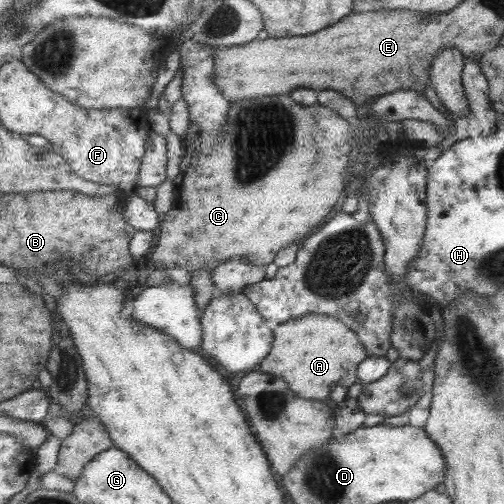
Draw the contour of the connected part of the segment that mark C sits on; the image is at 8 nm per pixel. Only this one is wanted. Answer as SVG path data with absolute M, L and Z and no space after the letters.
M274 94L273 96L247 98L247 100L231 102L231 110L229 110L227 118L229 118L229 126L224 127L227 128L225 134L211 134L211 132L199 128L199 124L196 122L191 121L187 134L182 137L184 153L180 165L180 177L175 182L173 210L165 214L157 245L152 254L151 261L154 263L156 270L180 267L190 274L199 270L213 270L214 272L221 264L231 261L234 257L248 261L251 265L265 267L265 265L276 260L278 252L283 251L295 242L301 244L303 242L301 238L307 238L313 228L317 228L319 224L324 224L337 212L333 208L337 208L335 204L341 200L343 190L345 190L345 182L347 182L345 174L347 174L347 168L351 164L349 154L351 154L352 140L354 140L354 138L352 139L351 124L345 118L342 118L337 112L333 112L330 108L322 106L318 101L311 108L305 108L305 106L297 103L290 94Z

